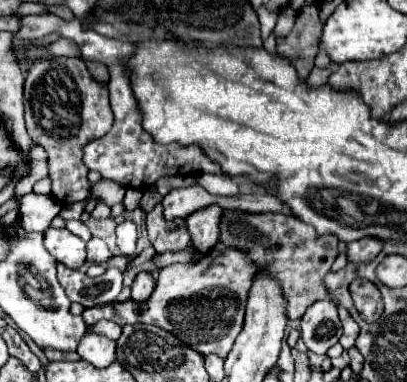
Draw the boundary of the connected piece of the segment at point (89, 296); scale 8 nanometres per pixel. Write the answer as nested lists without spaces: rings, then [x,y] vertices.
[[[58,263],[56,269],[58,269],[58,281],[64,287],[68,299],[84,307],[112,303],[122,289],[122,273],[118,267],[108,267],[106,273],[96,279],[88,277],[82,271],[62,267],[62,263]]]

